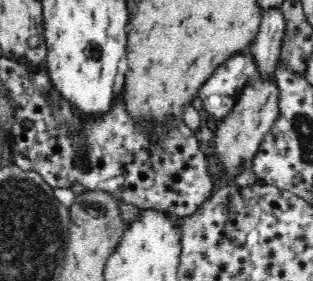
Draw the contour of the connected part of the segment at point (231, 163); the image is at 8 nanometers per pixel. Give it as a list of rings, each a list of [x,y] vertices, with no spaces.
[[[256,76],[250,79],[243,88],[239,99],[232,107],[231,113],[216,127],[216,154],[218,164],[226,178],[236,177],[242,171],[252,167],[253,157],[258,153],[261,141],[267,132],[270,132],[272,124],[279,114],[279,86],[275,78],[268,76]]]

